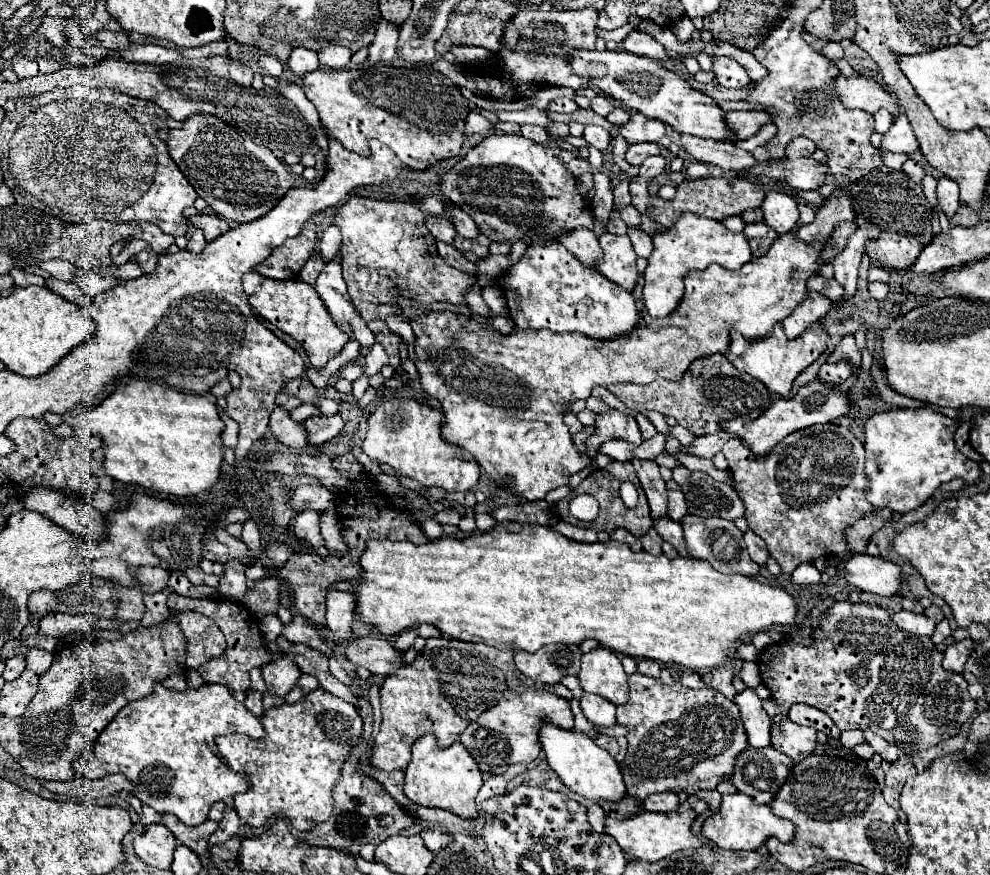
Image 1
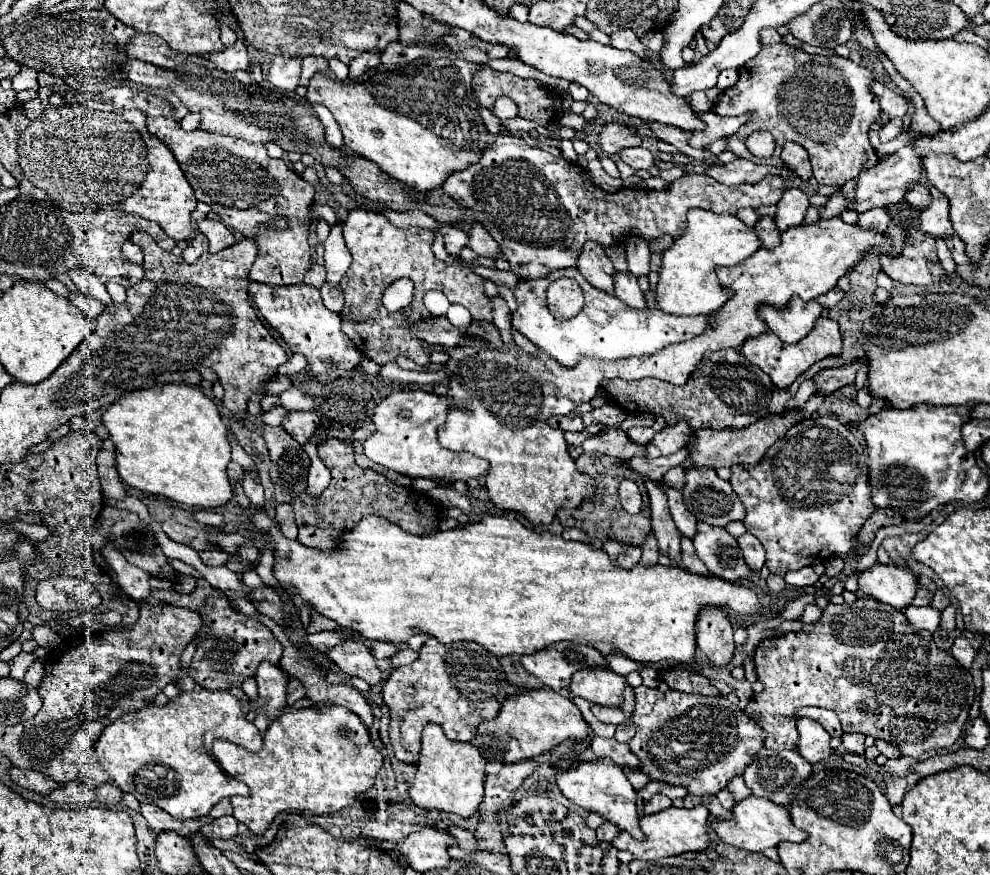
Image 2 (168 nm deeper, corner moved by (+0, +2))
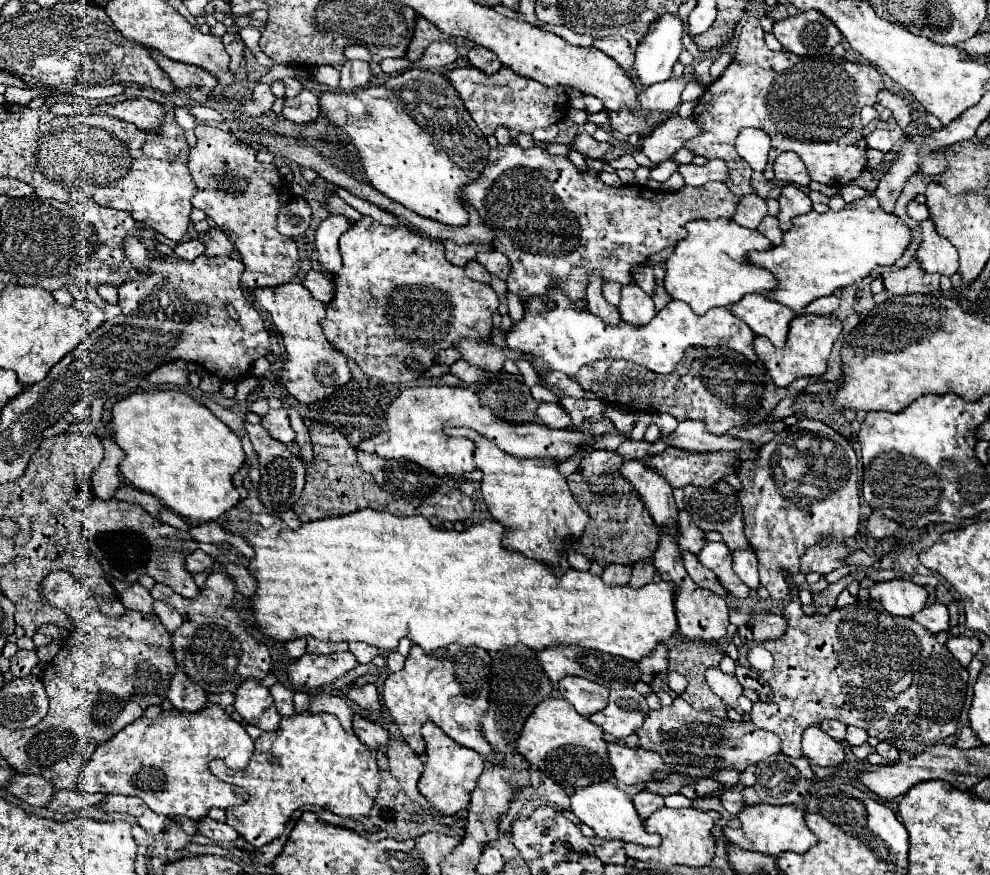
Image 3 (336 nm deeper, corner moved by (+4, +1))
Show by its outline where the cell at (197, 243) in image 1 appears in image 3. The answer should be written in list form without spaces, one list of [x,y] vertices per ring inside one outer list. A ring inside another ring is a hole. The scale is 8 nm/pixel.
[[[192,239],[192,241],[186,241],[186,243],[178,243],[174,247],[174,253],[178,257],[182,257],[182,259],[192,261],[192,259],[196,259],[196,257],[200,257],[204,253],[204,245],[198,239]]]

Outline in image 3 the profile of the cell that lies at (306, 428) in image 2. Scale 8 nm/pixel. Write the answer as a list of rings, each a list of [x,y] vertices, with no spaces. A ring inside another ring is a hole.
[[[270,409],[268,415],[262,417],[262,427],[278,441],[282,441],[284,445],[292,445],[296,439],[296,431],[290,425],[288,413],[286,409]]]

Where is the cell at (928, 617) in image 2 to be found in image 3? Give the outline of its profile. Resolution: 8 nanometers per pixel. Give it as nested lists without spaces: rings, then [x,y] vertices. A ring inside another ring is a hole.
[[[934,603],[930,607],[924,607],[920,613],[914,613],[912,619],[920,625],[924,625],[930,633],[948,631],[948,609],[946,605]]]

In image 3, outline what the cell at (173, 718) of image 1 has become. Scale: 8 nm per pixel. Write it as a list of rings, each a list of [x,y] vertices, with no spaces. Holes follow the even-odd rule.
[[[208,701],[200,711],[162,711],[158,717],[140,717],[134,723],[126,725],[120,733],[110,737],[108,741],[100,743],[90,757],[88,765],[82,769],[78,777],[78,789],[86,793],[120,793],[120,795],[136,795],[140,797],[154,813],[166,815],[166,817],[188,817],[192,821],[198,821],[208,815],[212,807],[228,809],[234,805],[242,805],[248,801],[248,793],[244,793],[242,787],[228,785],[220,779],[216,779],[208,763],[212,759],[224,759],[228,767],[232,769],[244,769],[254,753],[254,741],[246,733],[244,725],[234,721],[230,715],[224,713],[224,707],[220,703]]]

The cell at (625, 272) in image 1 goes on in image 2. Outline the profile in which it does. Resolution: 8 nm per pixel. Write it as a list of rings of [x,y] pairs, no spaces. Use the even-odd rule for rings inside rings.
[[[616,274],[614,276],[614,288],[616,288],[616,296],[630,308],[636,310],[644,310],[646,308],[646,300],[644,300],[644,292],[640,290],[636,278],[632,274]]]

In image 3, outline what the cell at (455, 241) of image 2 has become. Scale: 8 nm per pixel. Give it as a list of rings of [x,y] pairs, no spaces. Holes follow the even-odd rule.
[[[448,241],[448,253],[446,253],[446,259],[454,265],[460,265],[464,267],[470,259],[476,257],[478,251],[491,251],[492,245],[456,245],[452,241]]]

